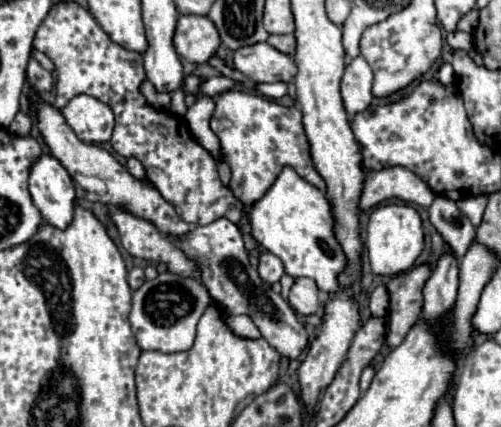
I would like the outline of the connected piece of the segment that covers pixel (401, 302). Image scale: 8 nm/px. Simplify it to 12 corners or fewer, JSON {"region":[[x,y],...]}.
{"region":[[428,264],[386,284],[390,348],[402,344],[422,314]]}

